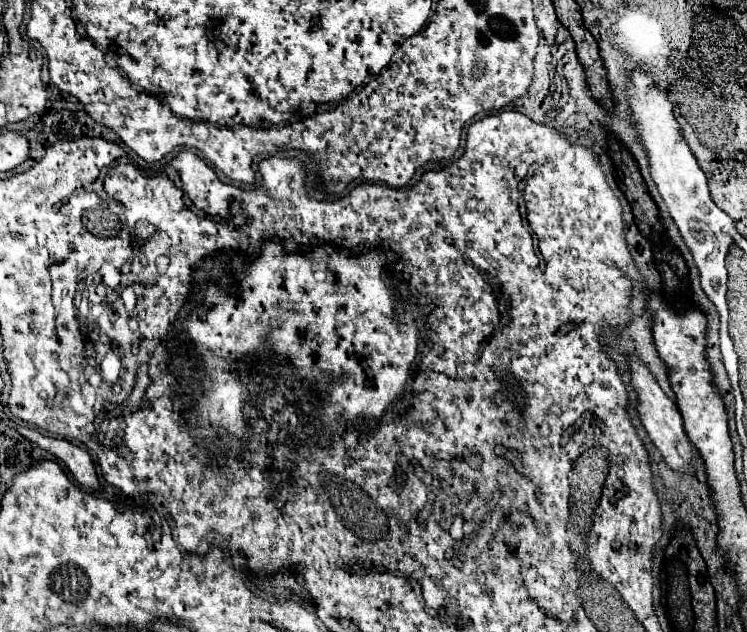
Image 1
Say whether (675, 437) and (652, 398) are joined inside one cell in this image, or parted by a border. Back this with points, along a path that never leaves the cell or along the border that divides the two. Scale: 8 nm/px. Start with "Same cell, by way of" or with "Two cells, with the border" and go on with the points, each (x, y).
Same cell, by way of (665, 429)

